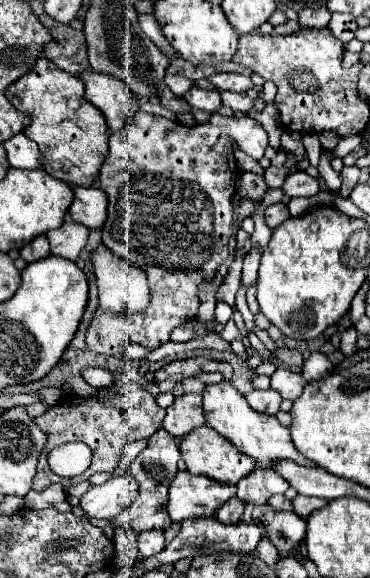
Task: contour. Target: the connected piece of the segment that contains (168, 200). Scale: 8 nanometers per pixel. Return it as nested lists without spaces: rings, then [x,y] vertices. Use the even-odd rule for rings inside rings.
[[[135,112],[125,130],[111,134],[109,138],[109,156],[101,168],[101,190],[109,198],[107,220],[103,226],[103,244],[109,246],[117,256],[125,258],[131,264],[141,266],[147,272],[151,300],[149,308],[138,314],[122,313],[106,316],[100,307],[95,312],[85,344],[91,352],[107,354],[107,356],[123,356],[129,344],[139,344],[147,350],[155,350],[161,344],[169,342],[173,328],[185,324],[197,316],[199,310],[199,294],[197,286],[209,282],[219,266],[229,258],[229,236],[233,234],[233,218],[231,218],[231,200],[237,190],[237,176],[229,170],[227,162],[227,144],[259,144],[259,152],[263,156],[267,148],[267,132],[261,128],[257,120],[251,116],[243,118],[221,118],[211,116],[207,124],[195,124],[193,128],[183,126],[175,120],[167,120],[163,116]],[[111,162],[125,162],[125,168],[111,178]]]

